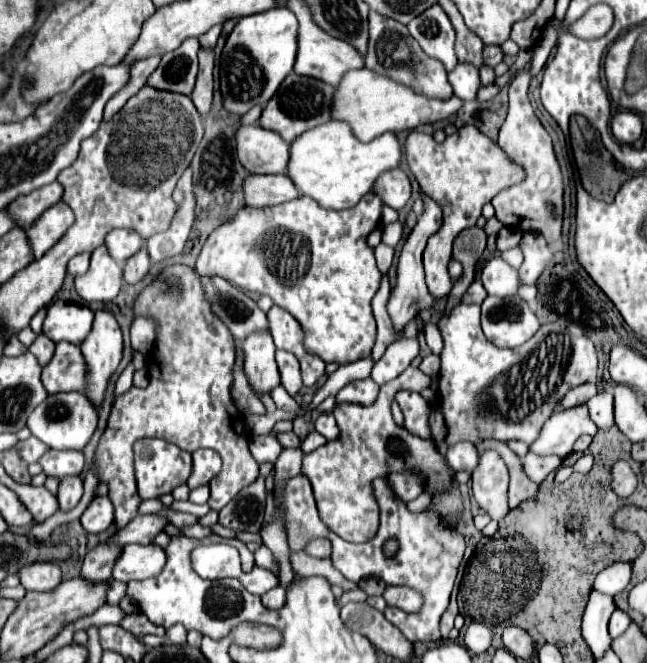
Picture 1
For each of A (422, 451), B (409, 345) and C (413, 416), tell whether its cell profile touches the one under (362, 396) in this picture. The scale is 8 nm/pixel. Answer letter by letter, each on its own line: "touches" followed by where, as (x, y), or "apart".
A: touches (358, 403)
B: touches (374, 380)
C: apart

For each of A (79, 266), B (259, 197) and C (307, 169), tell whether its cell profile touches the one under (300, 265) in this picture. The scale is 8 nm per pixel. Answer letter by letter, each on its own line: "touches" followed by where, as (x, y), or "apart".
A: apart
B: touches (272, 206)
C: touches (333, 208)

